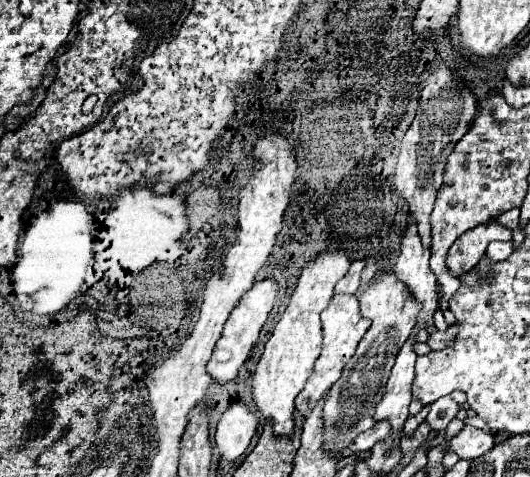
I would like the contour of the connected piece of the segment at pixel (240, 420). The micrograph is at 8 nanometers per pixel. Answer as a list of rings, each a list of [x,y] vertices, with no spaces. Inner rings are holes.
[[[230,405],[216,427],[216,447],[228,461],[236,461],[250,445],[258,427],[258,417],[244,405]]]

